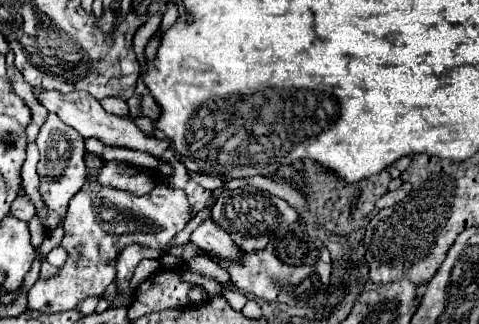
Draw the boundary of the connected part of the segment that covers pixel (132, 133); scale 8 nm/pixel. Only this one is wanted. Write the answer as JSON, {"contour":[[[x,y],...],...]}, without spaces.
{"contour":[[[44,90],[36,94],[40,104],[48,110],[48,112],[56,112],[62,122],[66,122],[68,126],[76,128],[84,138],[98,138],[102,144],[106,146],[118,146],[118,148],[132,148],[132,150],[142,150],[154,156],[160,156],[164,150],[168,150],[172,146],[172,142],[168,142],[168,138],[156,138],[156,136],[146,136],[134,122],[132,116],[116,116],[116,114],[108,114],[100,102],[96,98],[92,98],[88,92],[84,90],[72,90],[68,94],[60,94],[56,90]]]}

